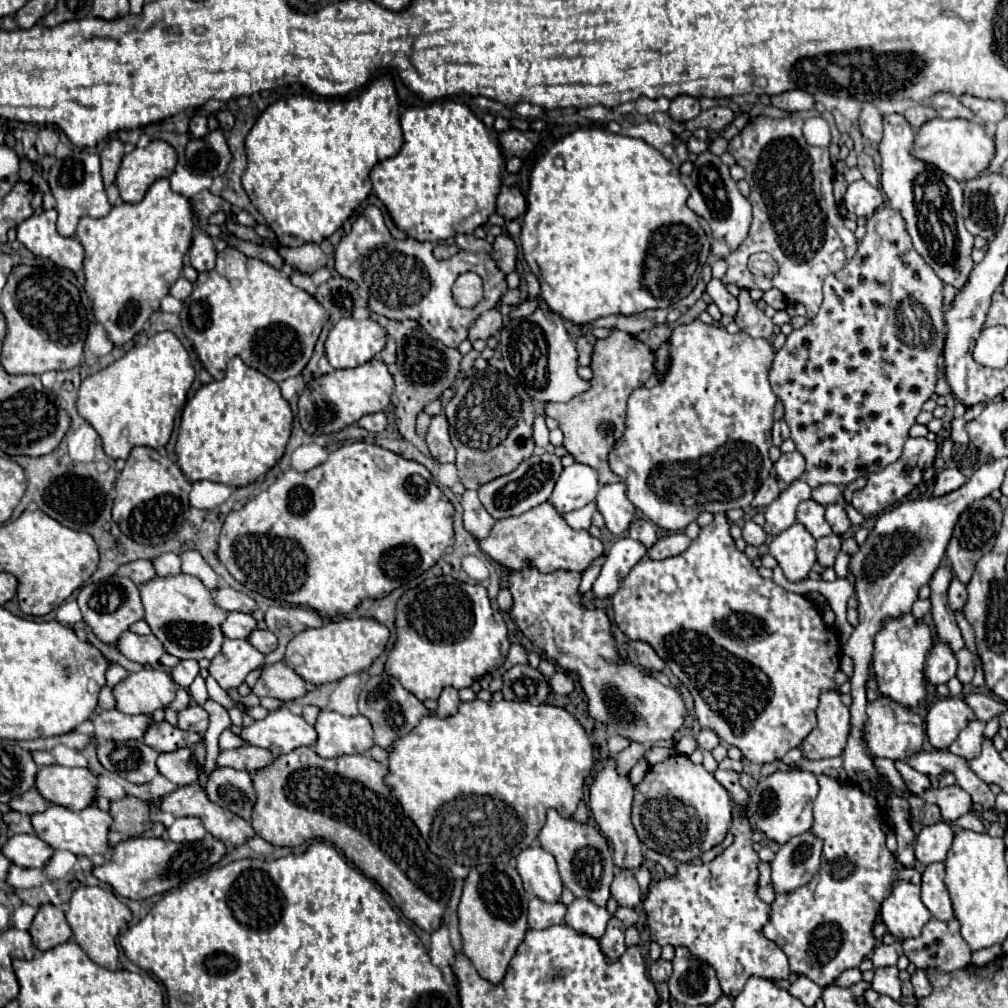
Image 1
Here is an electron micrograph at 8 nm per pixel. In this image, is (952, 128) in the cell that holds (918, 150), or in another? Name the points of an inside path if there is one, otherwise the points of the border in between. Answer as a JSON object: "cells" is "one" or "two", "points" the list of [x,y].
{"cells":"one","points":[[920,152],[950,141]]}

